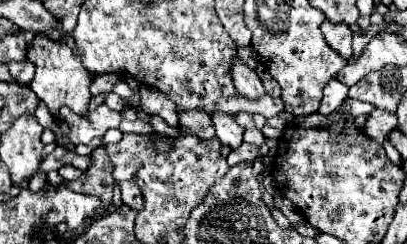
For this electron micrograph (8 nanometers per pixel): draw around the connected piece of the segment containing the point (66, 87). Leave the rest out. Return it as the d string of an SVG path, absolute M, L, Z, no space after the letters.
M65 33L65 39L63 41L51 41L51 39L45 39L43 35L37 35L35 41L31 43L31 49L27 53L27 59L37 67L35 71L35 79L31 81L31 91L49 107L49 113L55 117L61 133L63 133L63 143L67 145L69 139L69 127L65 123L65 119L61 119L59 115L59 109L63 105L67 105L69 109L73 109L77 115L87 115L89 111L89 99L91 99L91 91L89 91L89 85L91 85L91 79L89 79L89 73L85 71L85 67L81 67L81 57L77 55L77 47L73 47L73 37L69 33Z

